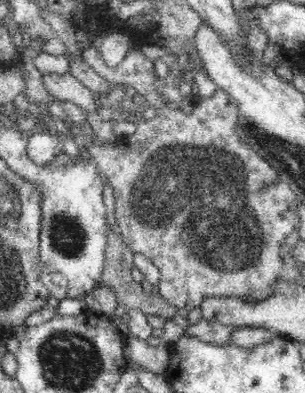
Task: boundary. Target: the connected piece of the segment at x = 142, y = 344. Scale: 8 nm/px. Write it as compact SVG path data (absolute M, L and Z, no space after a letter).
M133 335L125 337L124 354L128 360L139 364L147 371L165 374L170 363L171 346L149 346L146 341Z

